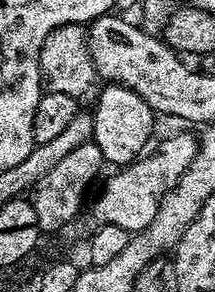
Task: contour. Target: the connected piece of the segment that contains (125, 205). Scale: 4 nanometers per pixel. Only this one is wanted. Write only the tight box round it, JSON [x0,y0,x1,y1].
[93,133,199,235]

